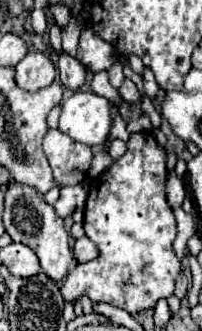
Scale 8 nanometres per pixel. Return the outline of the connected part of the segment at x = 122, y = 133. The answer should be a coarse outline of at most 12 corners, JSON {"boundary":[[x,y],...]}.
{"boundary":[[116,117],[110,137],[112,139],[122,139],[128,141],[126,123],[122,117]]}

